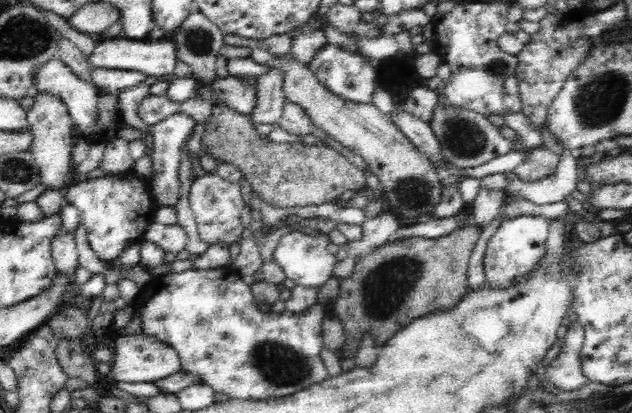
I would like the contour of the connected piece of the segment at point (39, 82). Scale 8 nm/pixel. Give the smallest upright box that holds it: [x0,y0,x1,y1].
[35,57,100,138]

